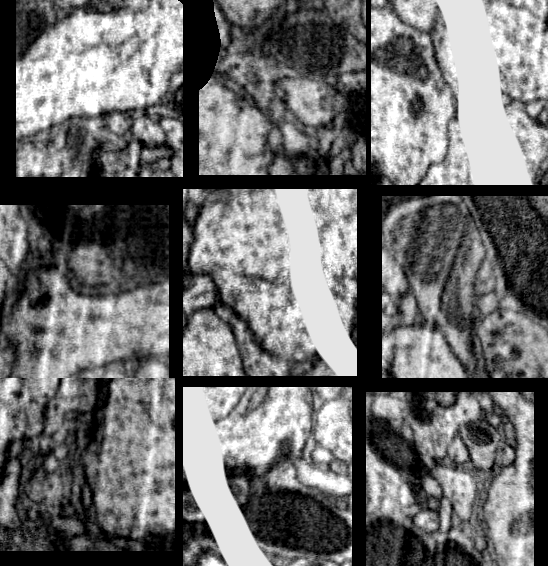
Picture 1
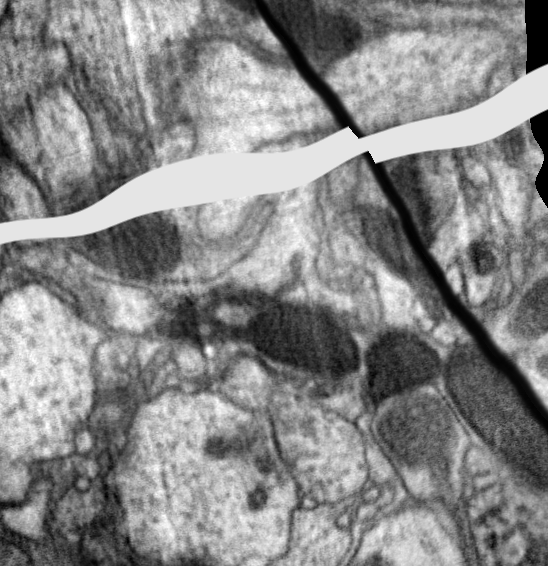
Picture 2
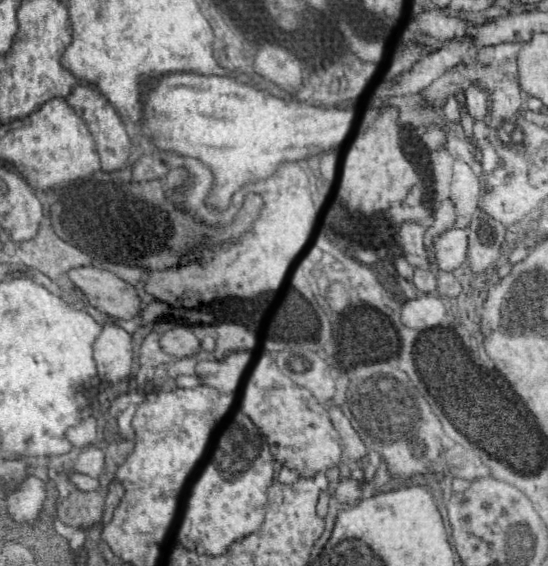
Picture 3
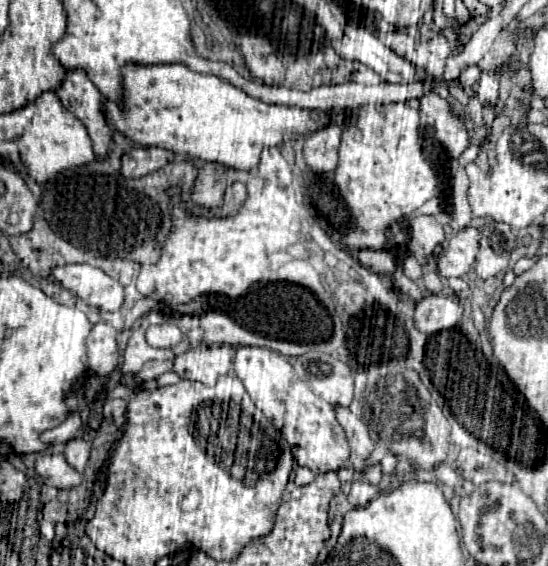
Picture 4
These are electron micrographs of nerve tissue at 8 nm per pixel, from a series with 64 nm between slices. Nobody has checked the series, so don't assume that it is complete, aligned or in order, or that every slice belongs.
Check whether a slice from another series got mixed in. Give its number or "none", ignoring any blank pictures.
none

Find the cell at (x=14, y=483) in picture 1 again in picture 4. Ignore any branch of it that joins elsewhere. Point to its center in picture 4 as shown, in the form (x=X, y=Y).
(x=11, y=482)

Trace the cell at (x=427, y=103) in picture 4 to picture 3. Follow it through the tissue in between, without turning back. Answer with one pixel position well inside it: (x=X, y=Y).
(x=436, y=138)

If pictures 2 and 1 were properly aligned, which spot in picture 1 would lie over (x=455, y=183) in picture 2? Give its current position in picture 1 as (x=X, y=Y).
(x=131, y=143)

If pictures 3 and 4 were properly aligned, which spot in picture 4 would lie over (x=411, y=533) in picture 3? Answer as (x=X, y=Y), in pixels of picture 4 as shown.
(x=420, y=536)

